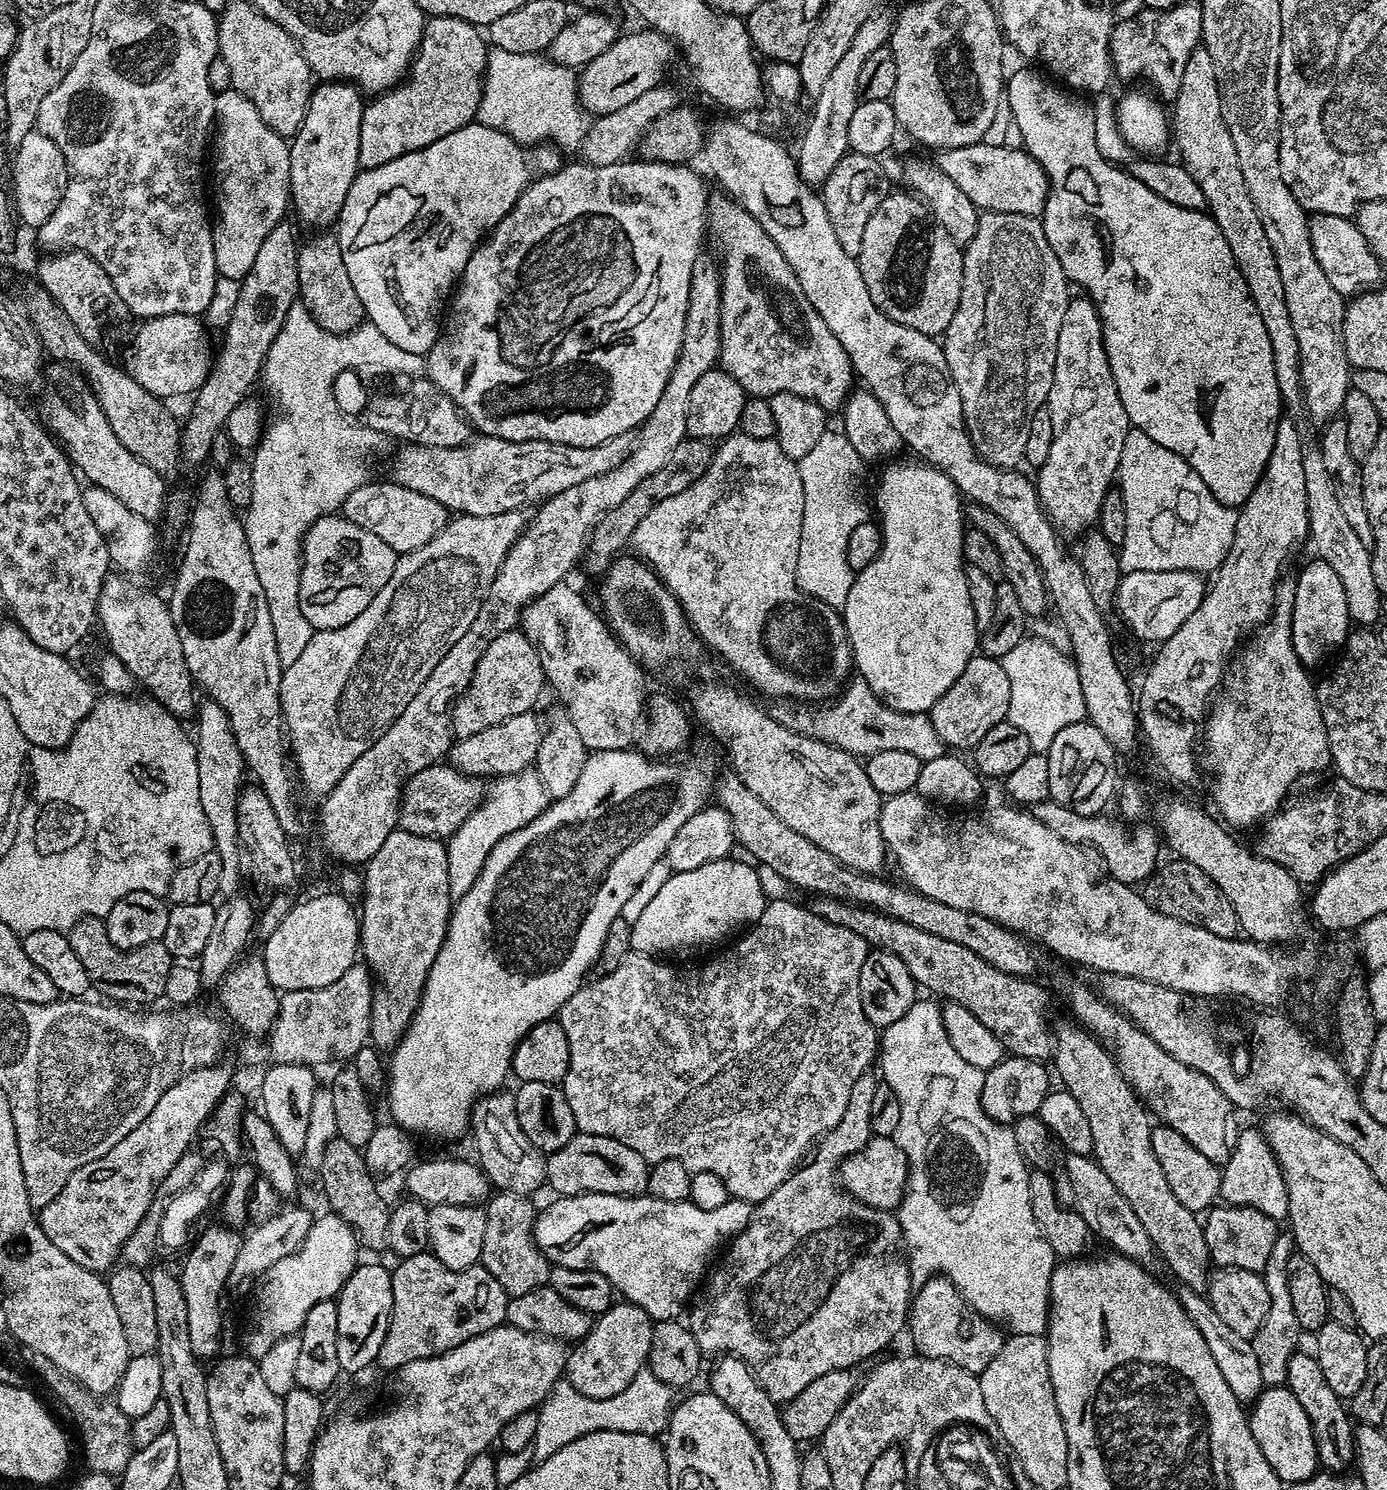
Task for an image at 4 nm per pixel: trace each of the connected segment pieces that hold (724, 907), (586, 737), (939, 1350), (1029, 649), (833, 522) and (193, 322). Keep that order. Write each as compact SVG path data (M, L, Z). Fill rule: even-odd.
M732 858L706 862L698 870L672 872L669 880L646 905L646 910L639 915L632 926L630 942L632 951L643 952L645 956L672 958L675 952L704 952L715 944L720 944L739 924L751 926L760 919L764 912L766 899L762 892L758 874L751 863L732 861Z
M571 583L556 584L550 590L546 590L544 596L540 596L536 600L531 600L529 604L520 613L519 627L522 629L525 638L540 651L540 661L544 667L545 681L556 691L556 696L561 700L562 711L570 718L570 722L574 722L578 734L582 734L582 742L587 746L589 753L601 752L602 750L622 750L623 748L631 749L634 741L637 739L638 733L642 728L642 721L646 716L646 695L644 696L644 675L645 669L634 659L631 652L624 647L616 638L612 628L608 626L605 619L599 611L596 612L571 588Z
M935 1275L915 1289L908 1309L907 1327L912 1328L912 1344L917 1353L948 1360L962 1370L979 1373L990 1366L994 1354L1002 1350L1006 1336L997 1325L978 1315L944 1276Z
M1026 638L1010 650L1010 654L1002 657L1006 670L1006 678L1010 678L1010 710L1007 723L1018 726L1022 734L1026 734L1033 752L1047 753L1048 747L1054 742L1058 730L1071 724L1081 723L1086 717L1086 702L1082 698L1082 682L1078 682L1078 670L1071 657L1060 652L1044 652L1038 641Z
M825 430L822 438L818 438L814 450L799 460L802 474L802 490L804 491L804 513L802 514L802 538L798 542L798 562L796 563L796 585L806 596L821 600L823 604L840 610L843 609L846 598L850 594L854 571L847 562L847 540L858 526L866 519L864 504L856 493L856 484L852 475L862 467L859 454L854 450L843 431Z
M166 314L141 323L124 352L122 367L138 386L161 398L191 397L202 386L210 371L208 336L200 316ZM200 322L202 325L200 325Z

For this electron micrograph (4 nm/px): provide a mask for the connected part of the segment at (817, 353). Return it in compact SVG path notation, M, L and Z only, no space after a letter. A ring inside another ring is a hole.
M727 194L713 195L708 201L706 236L720 255L720 359L719 367L730 374L742 386L748 396L774 394L798 394L813 400L822 409L843 409L844 401L853 391L852 363L842 350L842 342L830 334L830 326L822 322L822 314L810 306L810 298L802 294L790 262L782 258L782 250L774 246L774 238L762 230L762 226Z

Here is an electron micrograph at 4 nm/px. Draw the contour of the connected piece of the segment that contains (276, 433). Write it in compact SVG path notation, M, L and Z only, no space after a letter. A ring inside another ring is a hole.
M300 302L295 303L286 314L281 332L274 338L264 360L262 384L276 395L276 408L280 413L272 425L269 423L263 429L259 443L251 453L253 498L250 499L243 522L250 554L254 558L254 570L258 570L258 582L262 582L262 590L270 606L280 665L284 668L293 665L295 659L306 650L314 631L312 624L302 614L301 602L298 600L304 534L308 531L308 525L319 516L337 511L336 428L341 427L342 413L332 387L338 374L349 370L365 370L371 364L376 368L389 368L392 372L423 373L426 368L425 357L398 350L398 346L394 346L394 342L390 342L382 330L370 323L361 324L353 332L327 332Z

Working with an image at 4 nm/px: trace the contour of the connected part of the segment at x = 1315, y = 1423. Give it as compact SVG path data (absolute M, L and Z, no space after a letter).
M1304 1350L1294 1353L1290 1358L1286 1386L1292 1391L1294 1398L1298 1398L1298 1402L1302 1402L1302 1406L1310 1418L1310 1426L1316 1443L1317 1461L1327 1471L1337 1474L1347 1473L1353 1467L1356 1458L1354 1420L1345 1401L1338 1394L1334 1394L1334 1390L1330 1390L1330 1386L1326 1386L1326 1378L1322 1375L1322 1366L1318 1366L1315 1355L1308 1353L1307 1356Z

